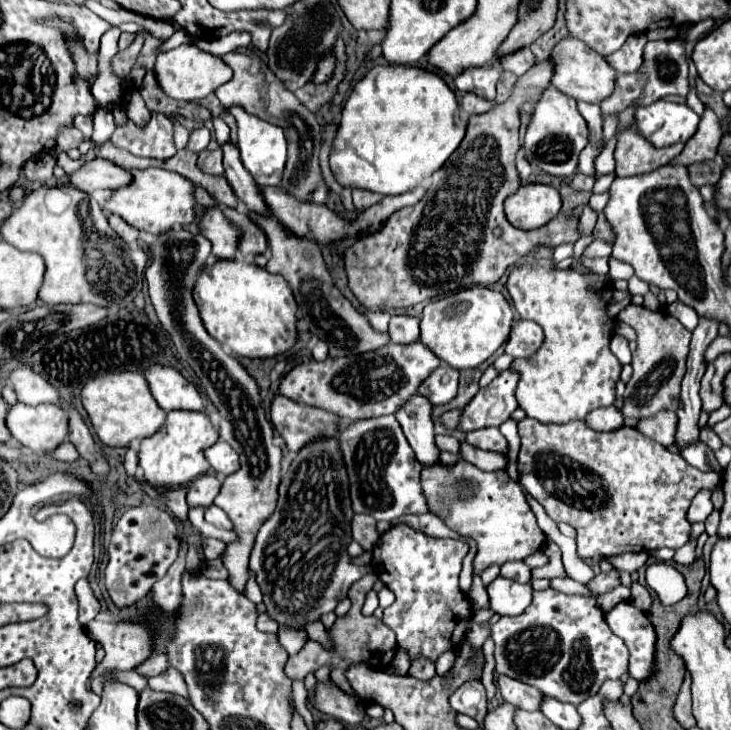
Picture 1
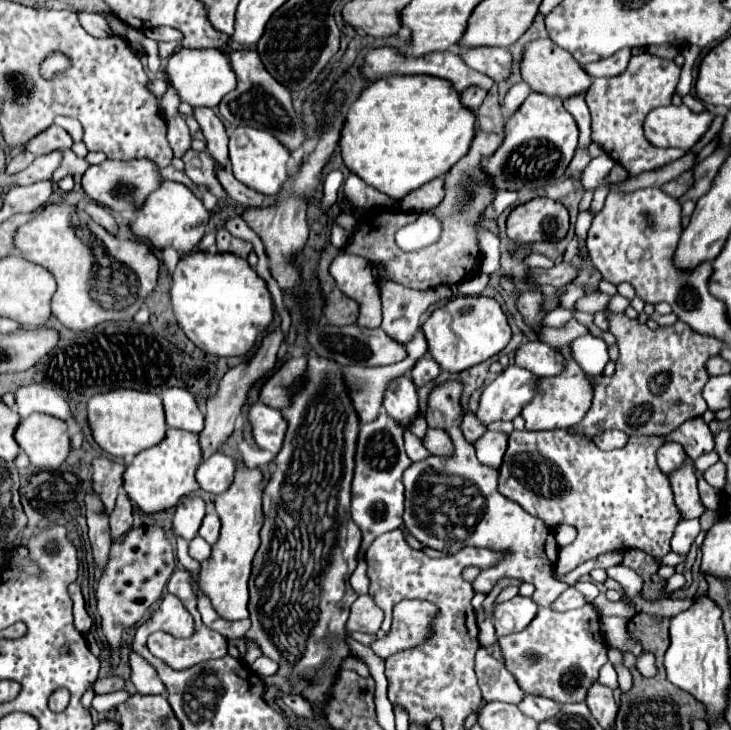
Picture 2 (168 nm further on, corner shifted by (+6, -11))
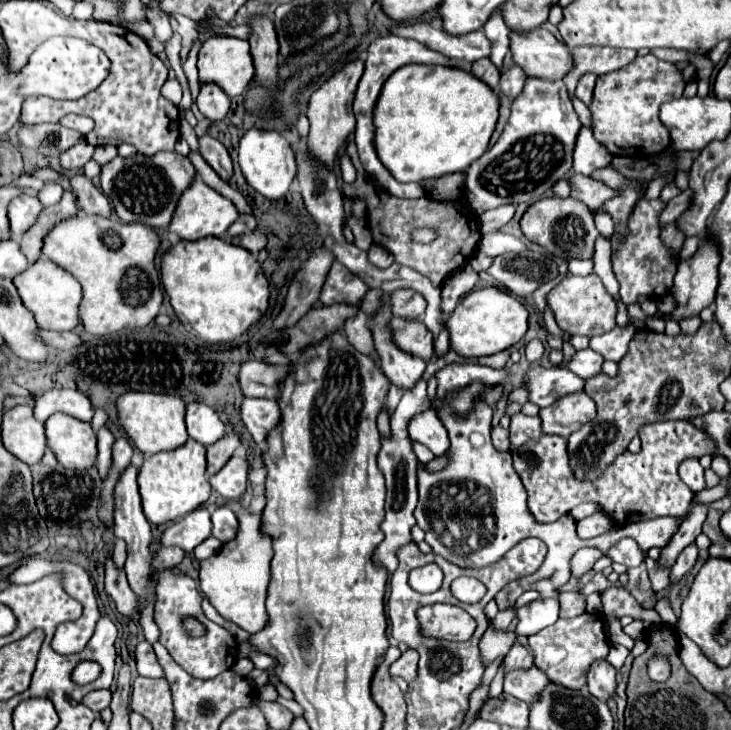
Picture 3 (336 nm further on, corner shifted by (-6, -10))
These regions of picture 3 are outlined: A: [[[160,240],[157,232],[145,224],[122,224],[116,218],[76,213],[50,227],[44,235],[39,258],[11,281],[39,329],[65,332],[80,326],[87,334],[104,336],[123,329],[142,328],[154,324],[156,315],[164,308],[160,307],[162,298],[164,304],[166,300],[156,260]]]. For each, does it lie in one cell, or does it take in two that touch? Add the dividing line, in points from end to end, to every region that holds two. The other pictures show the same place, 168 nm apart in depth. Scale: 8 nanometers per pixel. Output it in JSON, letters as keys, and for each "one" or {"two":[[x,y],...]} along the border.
{"A":{"two":[[41,255],[63,267],[79,283],[81,288],[81,297],[77,303],[79,325]]}}

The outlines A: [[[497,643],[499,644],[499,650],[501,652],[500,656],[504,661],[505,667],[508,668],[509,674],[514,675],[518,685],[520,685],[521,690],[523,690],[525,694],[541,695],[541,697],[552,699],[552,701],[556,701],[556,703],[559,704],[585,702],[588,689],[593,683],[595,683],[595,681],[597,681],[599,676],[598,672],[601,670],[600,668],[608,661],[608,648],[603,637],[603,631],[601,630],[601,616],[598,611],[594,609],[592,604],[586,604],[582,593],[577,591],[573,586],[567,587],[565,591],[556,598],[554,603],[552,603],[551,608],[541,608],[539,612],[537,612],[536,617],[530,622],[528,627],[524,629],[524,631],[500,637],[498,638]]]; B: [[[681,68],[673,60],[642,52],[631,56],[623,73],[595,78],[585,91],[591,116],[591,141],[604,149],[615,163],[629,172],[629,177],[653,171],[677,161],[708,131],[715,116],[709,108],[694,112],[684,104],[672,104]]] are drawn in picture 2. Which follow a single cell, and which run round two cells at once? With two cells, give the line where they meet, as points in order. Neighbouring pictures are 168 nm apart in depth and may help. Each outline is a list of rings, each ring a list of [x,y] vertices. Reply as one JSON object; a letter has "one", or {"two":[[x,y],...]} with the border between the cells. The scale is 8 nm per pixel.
{"A":{"two":[[586,604],[566,611],[556,611],[550,608]]},"B":{"two":[[671,104],[656,106],[645,116],[643,134],[653,145],[677,147],[684,152]]}}

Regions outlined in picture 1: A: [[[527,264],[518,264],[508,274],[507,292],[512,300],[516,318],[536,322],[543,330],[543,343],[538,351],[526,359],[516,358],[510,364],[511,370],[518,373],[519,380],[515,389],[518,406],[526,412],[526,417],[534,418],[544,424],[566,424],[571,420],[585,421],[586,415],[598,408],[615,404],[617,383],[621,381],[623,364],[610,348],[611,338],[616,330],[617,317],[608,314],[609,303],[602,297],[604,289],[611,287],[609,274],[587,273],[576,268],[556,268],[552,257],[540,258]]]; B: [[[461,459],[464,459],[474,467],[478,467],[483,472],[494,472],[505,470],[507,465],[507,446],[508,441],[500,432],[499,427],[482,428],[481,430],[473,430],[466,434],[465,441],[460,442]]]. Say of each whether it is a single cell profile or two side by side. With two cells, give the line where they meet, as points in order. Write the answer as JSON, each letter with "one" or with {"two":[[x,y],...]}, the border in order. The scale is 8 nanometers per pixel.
{"A":"one","B":{"two":[[465,441],[475,447],[500,451],[505,454]]}}

